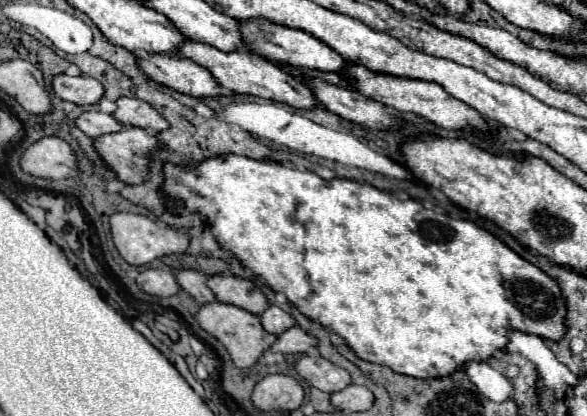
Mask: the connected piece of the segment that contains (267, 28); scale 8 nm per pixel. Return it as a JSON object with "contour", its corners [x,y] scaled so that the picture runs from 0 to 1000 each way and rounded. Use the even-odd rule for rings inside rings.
{"contour":[[[411,50],[411,79],[414,79],[417,99],[428,108],[431,127],[438,127],[465,151],[486,151],[486,156],[540,166],[540,171],[571,171],[571,175],[581,175],[595,156],[578,127],[571,127],[550,99],[543,99],[540,89],[533,89],[520,75],[509,75],[509,70],[479,65],[479,60],[468,60],[458,50]]]}

